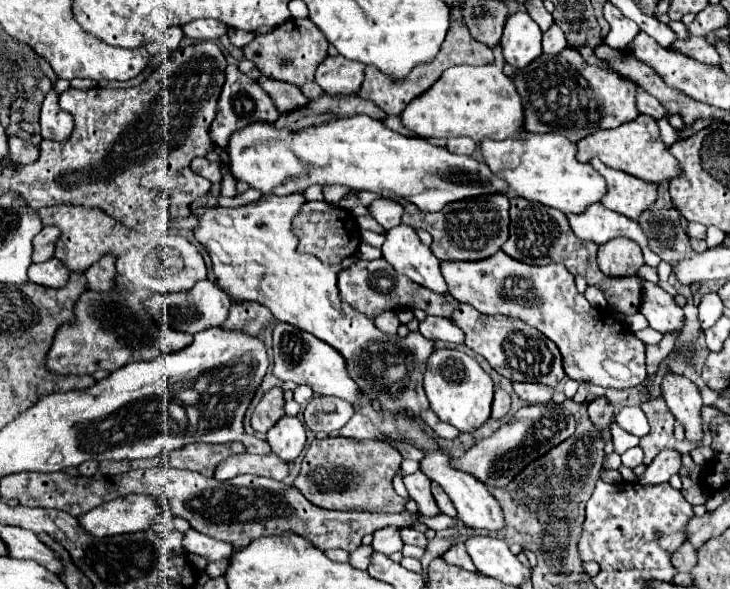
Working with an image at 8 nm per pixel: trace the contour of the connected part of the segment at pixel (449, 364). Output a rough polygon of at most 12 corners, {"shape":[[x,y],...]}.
{"shape":[[442,348],[424,390],[460,432],[490,418],[494,382],[474,358]]}

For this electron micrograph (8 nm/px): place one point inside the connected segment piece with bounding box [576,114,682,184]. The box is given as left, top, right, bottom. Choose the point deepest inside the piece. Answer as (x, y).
(637, 149)

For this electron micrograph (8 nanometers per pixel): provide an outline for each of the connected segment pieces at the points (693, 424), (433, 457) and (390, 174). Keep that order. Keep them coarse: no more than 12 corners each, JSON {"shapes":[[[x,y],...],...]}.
{"shapes":[[[674,372],[662,392],[692,442],[704,434],[702,396],[696,384]],[[406,414],[404,440],[426,454],[420,470],[450,496],[472,530],[498,532],[504,516],[488,488],[450,466],[450,456]],[[368,116],[250,124],[230,168],[262,194],[344,184],[422,212],[508,184]]]}

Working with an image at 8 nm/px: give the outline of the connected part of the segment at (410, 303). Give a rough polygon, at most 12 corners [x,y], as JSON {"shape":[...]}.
{"shape":[[384,258],[338,272],[342,300],[370,318],[460,306],[398,274]]}

